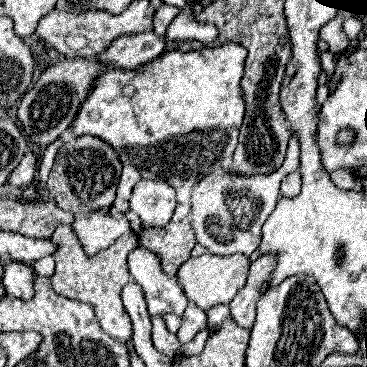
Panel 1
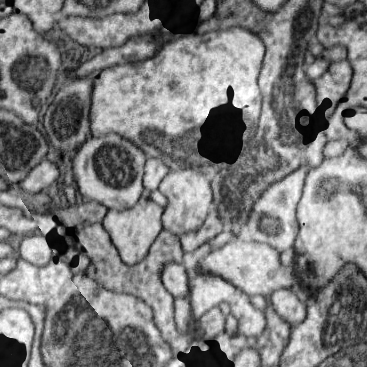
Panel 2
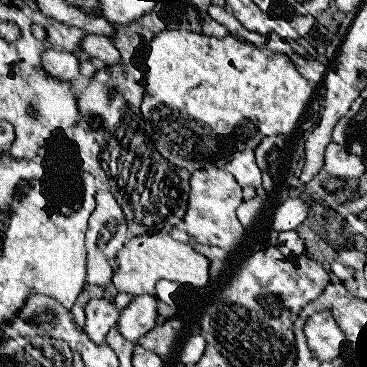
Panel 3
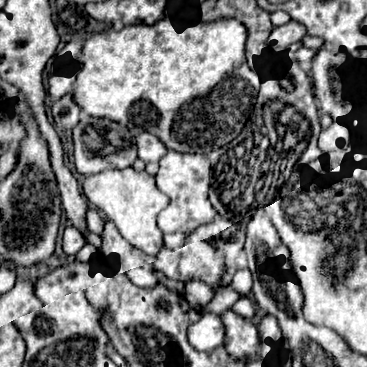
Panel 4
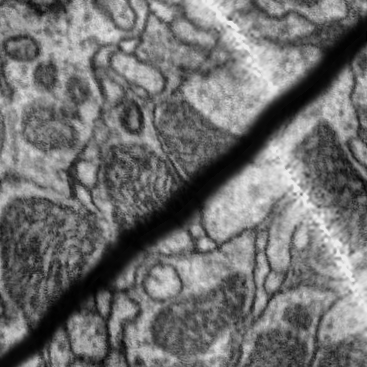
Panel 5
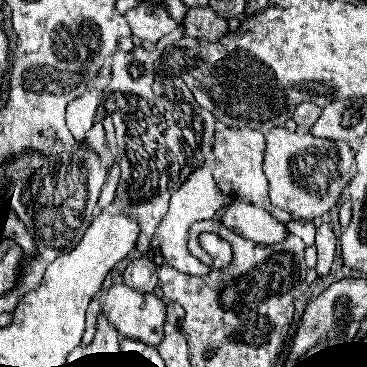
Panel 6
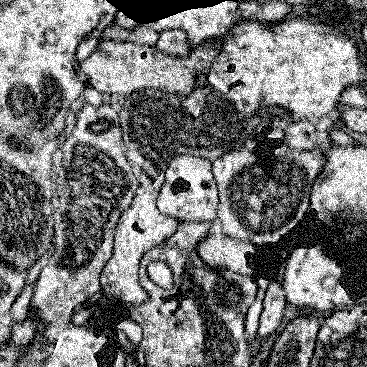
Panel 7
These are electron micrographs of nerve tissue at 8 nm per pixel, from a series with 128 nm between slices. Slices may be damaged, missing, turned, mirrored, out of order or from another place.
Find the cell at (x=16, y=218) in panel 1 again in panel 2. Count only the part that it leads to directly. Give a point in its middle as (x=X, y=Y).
(x=74, y=218)

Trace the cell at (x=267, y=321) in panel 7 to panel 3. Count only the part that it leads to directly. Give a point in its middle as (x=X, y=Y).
(x=353, y=44)

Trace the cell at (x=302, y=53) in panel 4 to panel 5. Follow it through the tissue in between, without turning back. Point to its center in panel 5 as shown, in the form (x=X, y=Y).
(x=112, y=92)

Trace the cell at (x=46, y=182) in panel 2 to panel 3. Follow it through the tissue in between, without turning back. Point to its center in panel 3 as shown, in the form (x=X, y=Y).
(x=341, y=164)

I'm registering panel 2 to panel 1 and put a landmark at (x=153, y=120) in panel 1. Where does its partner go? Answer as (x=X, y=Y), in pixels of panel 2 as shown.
(x=183, y=107)

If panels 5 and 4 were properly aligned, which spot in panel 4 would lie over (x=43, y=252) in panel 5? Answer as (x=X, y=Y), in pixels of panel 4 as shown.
(x=337, y=231)

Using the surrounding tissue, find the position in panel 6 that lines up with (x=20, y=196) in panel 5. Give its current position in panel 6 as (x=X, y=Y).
(x=14, y=136)

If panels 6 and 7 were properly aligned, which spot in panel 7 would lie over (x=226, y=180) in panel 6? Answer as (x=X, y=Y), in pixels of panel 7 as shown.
(x=178, y=208)

